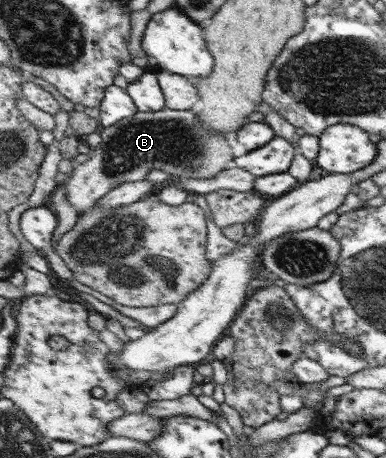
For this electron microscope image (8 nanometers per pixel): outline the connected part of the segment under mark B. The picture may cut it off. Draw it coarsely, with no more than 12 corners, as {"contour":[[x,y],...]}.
{"contour":[[196,109],[101,128],[66,199],[78,214],[152,169],[208,179],[248,152]]}

